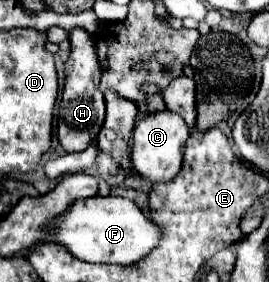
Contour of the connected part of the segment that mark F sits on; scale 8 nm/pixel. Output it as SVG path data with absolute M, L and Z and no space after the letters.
M93 196L77 200L71 210L57 218L55 232L47 242L63 244L75 258L99 264L133 264L145 258L159 242L163 230L143 216L141 208L121 196Z

